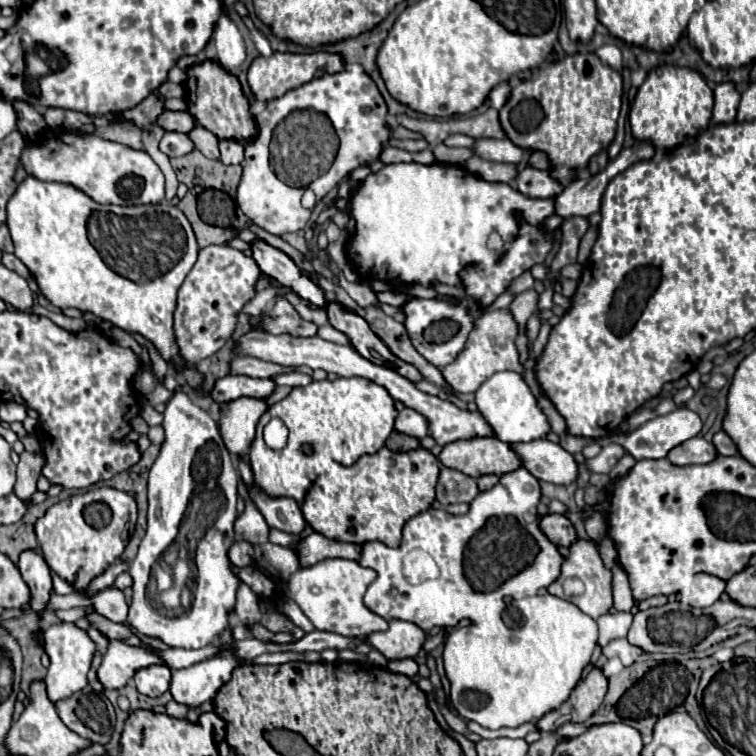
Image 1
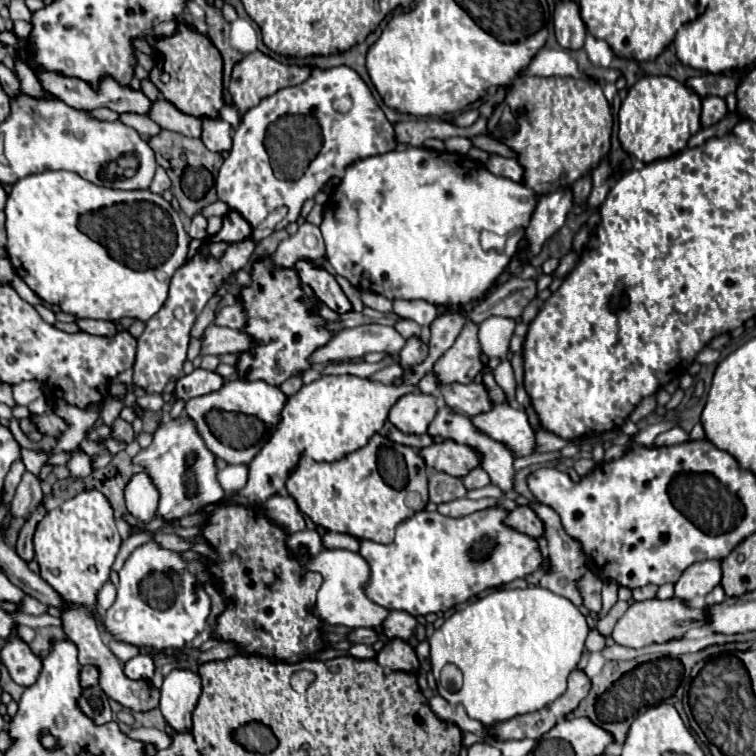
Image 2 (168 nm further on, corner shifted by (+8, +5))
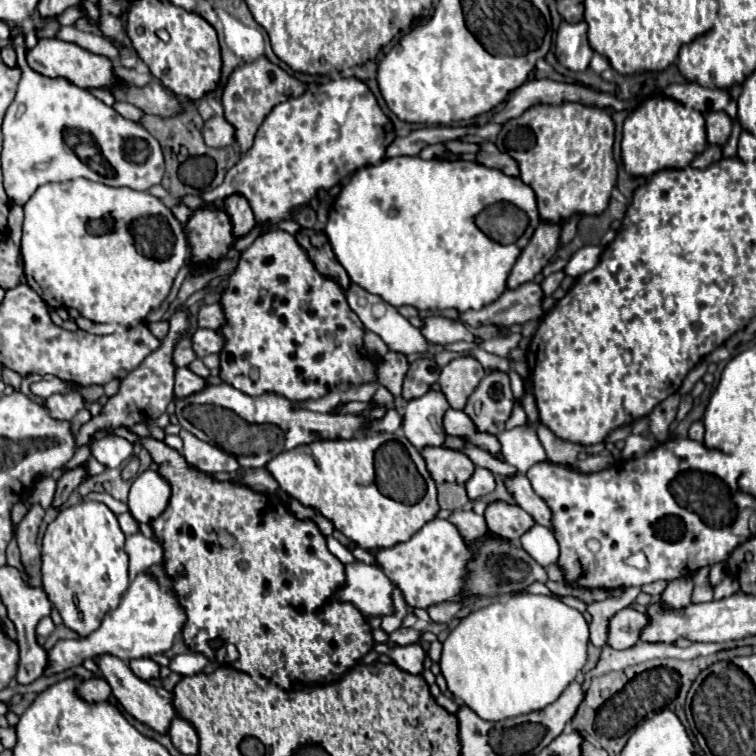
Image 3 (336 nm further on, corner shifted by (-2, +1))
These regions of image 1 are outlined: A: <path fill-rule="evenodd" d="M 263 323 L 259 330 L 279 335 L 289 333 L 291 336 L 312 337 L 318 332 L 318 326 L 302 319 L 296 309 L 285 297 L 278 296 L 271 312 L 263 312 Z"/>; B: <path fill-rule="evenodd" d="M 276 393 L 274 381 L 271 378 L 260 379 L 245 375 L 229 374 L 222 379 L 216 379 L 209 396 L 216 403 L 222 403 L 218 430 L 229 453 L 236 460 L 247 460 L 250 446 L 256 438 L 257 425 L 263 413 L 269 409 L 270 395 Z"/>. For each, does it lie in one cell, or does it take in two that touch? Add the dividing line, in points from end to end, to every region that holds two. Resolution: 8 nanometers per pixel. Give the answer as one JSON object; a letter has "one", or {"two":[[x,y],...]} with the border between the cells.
{"A":"one","B":{"two":[[269,401],[255,396],[242,395],[232,400],[227,400],[222,404]]}}

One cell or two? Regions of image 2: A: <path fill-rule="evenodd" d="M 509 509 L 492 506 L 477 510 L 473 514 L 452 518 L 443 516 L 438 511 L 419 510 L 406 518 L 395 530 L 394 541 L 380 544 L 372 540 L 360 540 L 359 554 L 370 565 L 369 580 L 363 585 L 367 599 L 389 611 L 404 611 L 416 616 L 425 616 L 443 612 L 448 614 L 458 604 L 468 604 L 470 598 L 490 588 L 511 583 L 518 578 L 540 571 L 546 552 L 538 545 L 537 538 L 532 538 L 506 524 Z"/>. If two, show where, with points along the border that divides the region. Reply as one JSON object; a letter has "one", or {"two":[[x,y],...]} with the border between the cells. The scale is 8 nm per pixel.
{"A":"one"}

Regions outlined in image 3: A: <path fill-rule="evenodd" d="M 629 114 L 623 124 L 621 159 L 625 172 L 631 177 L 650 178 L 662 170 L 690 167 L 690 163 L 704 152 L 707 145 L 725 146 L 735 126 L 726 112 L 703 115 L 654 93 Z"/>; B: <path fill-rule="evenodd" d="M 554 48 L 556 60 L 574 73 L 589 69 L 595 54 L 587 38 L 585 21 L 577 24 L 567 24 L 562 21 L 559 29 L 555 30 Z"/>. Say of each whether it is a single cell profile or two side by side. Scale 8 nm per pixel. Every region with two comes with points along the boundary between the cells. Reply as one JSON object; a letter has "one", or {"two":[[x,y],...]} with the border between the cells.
{"A":{"two":[[705,115],[704,129],[707,144]]},"B":"one"}

